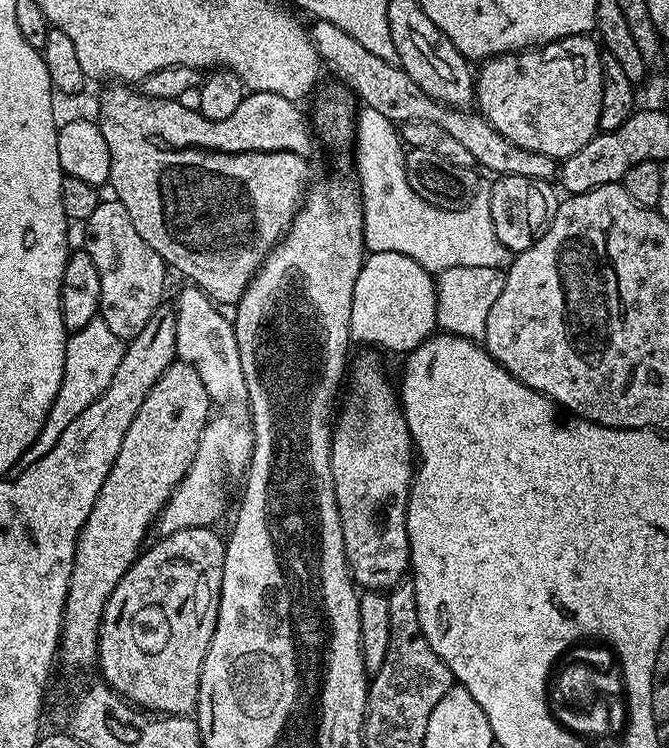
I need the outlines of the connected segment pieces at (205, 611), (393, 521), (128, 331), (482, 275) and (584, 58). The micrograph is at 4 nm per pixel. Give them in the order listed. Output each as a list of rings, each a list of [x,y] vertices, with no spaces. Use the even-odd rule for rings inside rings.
[[[183,528],[174,534],[157,539],[157,544],[152,549],[141,551],[136,557],[135,564],[128,568],[126,575],[118,582],[114,594],[106,602],[104,618],[100,623],[100,654],[98,657],[98,669],[102,675],[103,683],[130,704],[135,704],[149,712],[157,714],[188,714],[196,707],[198,698],[198,686],[202,674],[202,662],[206,658],[206,650],[210,650],[210,638],[214,638],[214,626],[218,622],[218,606],[220,605],[220,591],[222,590],[222,566],[224,565],[225,541],[218,533],[207,528]]]
[[[364,350],[356,361],[351,361],[350,376],[352,372],[352,389],[348,392],[348,401],[344,404],[344,409],[340,412],[340,417],[335,417],[332,428],[332,477],[334,478],[334,494],[338,502],[338,514],[342,522],[342,538],[344,539],[344,549],[348,559],[348,568],[352,572],[352,578],[357,585],[364,590],[391,590],[405,579],[410,568],[410,557],[408,555],[408,527],[406,518],[408,517],[408,489],[412,487],[414,479],[414,445],[412,436],[408,432],[408,423],[404,417],[403,407],[398,399],[394,384],[384,377],[384,368],[380,365],[380,360],[375,351]]]
[[[115,198],[101,199],[100,204],[90,214],[83,225],[83,247],[94,258],[98,274],[102,278],[102,298],[100,299],[99,319],[110,326],[113,334],[118,334],[122,341],[133,340],[142,334],[146,322],[154,318],[156,311],[165,303],[164,300],[164,259],[134,230],[126,206]]]
[[[454,266],[441,271],[436,282],[436,327],[440,332],[479,341],[486,330],[486,314],[502,294],[504,272],[485,266]]]
[[[591,35],[567,36],[561,40],[555,40],[549,44],[541,44],[534,48],[525,48],[522,52],[503,52],[501,56],[494,56],[491,60],[483,61],[479,65],[474,76],[474,104],[479,114],[488,120],[490,126],[500,131],[512,143],[518,147],[528,148],[538,154],[551,156],[555,161],[562,162],[568,156],[578,154],[586,142],[590,142],[596,135],[600,126],[600,111],[602,110],[602,82],[604,81],[604,67],[600,61],[602,48]]]

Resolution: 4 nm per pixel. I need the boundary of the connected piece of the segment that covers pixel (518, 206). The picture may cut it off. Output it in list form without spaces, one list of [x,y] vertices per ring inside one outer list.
[[[506,176],[491,181],[491,196],[488,202],[488,212],[492,219],[494,233],[498,242],[513,254],[525,252],[530,245],[548,228],[548,223],[554,218],[558,203],[557,189],[547,180],[534,178]]]

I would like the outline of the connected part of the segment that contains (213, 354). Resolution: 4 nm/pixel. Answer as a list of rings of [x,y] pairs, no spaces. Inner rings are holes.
[[[184,286],[176,296],[174,311],[176,313],[176,354],[183,363],[194,366],[202,384],[206,386],[208,397],[213,405],[232,406],[235,400],[243,401],[244,375],[242,358],[238,354],[238,338],[231,319],[223,316],[205,292],[195,286]],[[220,311],[220,312],[219,312]],[[224,404],[224,405],[220,405]]]

